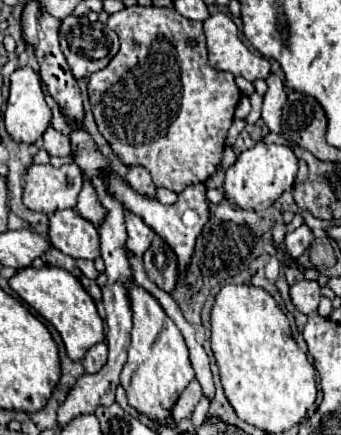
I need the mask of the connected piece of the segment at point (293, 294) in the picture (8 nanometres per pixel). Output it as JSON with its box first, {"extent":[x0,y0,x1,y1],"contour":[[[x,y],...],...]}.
{"extent":[290,281,320,313],"contour":[[[296,281],[294,285],[290,285],[290,299],[292,305],[300,311],[300,313],[312,313],[318,309],[318,301],[320,301],[320,285],[318,281]]]}

